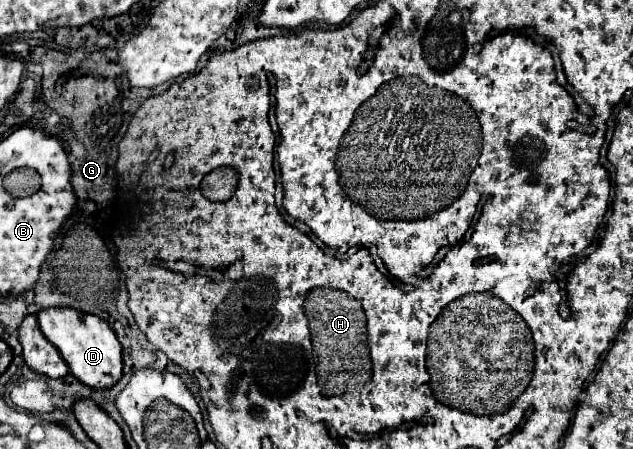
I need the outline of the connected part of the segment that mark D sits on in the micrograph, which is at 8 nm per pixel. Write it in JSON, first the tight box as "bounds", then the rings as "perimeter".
{"bounds":[37,306,123,388],"perimeter":[[[63,306],[39,310],[37,320],[39,320],[41,332],[61,352],[63,360],[67,362],[71,374],[77,380],[93,388],[107,388],[121,378],[123,374],[121,372],[123,368],[121,344],[115,332],[111,330],[111,326],[107,324],[107,320],[95,314],[87,314],[87,312],[81,312],[75,308],[63,308]]]}

